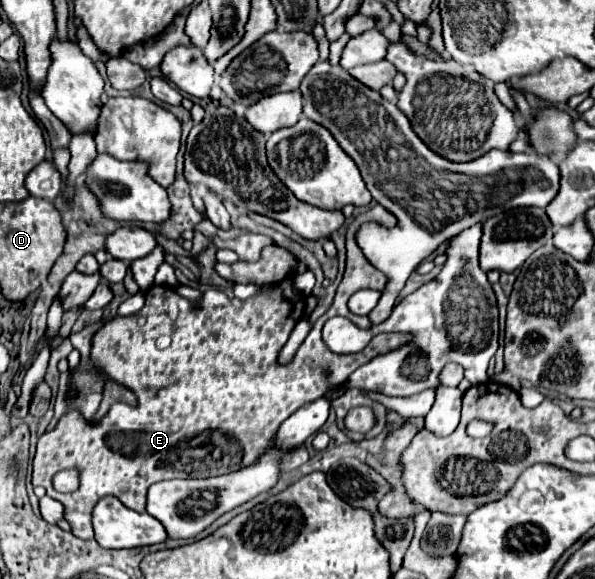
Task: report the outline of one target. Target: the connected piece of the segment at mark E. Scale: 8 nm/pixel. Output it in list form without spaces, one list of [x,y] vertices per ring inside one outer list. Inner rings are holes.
[[[375,205],[373,209],[361,213],[355,221],[351,221],[347,229],[347,269],[343,281],[337,288],[333,305],[323,317],[317,319],[311,335],[307,335],[307,341],[303,341],[291,365],[277,363],[277,355],[281,347],[285,345],[291,329],[297,325],[297,309],[299,309],[299,319],[305,309],[303,307],[305,297],[293,285],[291,277],[275,283],[267,295],[249,297],[245,301],[229,299],[223,291],[209,289],[203,293],[199,309],[191,309],[191,305],[181,295],[177,295],[175,289],[153,285],[145,293],[145,305],[141,311],[127,317],[115,315],[113,319],[105,321],[101,329],[95,331],[91,339],[91,353],[89,353],[91,365],[99,369],[103,375],[111,377],[111,381],[131,389],[137,397],[137,405],[117,401],[111,405],[109,413],[99,423],[89,423],[75,403],[67,407],[57,427],[39,437],[37,453],[33,459],[33,479],[31,479],[33,485],[43,485],[49,497],[63,503],[65,519],[69,521],[75,537],[79,539],[93,537],[91,511],[95,503],[105,495],[115,495],[129,509],[143,513],[147,489],[157,481],[203,479],[213,475],[225,475],[239,467],[245,467],[247,463],[253,463],[255,455],[259,455],[259,451],[263,451],[263,447],[271,443],[271,435],[275,435],[275,427],[279,427],[283,419],[287,419],[291,413],[295,413],[295,409],[303,407],[305,403],[311,403],[325,395],[329,381],[323,377],[323,369],[327,369],[331,361],[333,361],[333,385],[343,385],[355,369],[369,363],[373,357],[395,351],[413,341],[411,333],[381,333],[371,339],[371,345],[365,347],[365,353],[339,355],[329,351],[329,347],[321,339],[321,329],[325,321],[335,315],[347,317],[357,327],[367,329],[371,325],[367,316],[353,315],[347,307],[348,299],[355,291],[385,287],[385,275],[367,261],[367,257],[363,255],[361,247],[355,241],[359,227],[369,221],[377,221],[383,227],[393,227],[397,223],[396,217],[381,205]],[[65,469],[79,471],[79,489],[75,493],[59,493],[51,483],[53,475]]]

